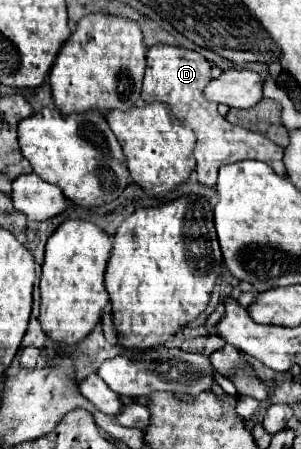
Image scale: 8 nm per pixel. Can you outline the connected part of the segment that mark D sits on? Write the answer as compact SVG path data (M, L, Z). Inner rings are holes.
M152 45L148 49L148 63L146 63L146 75L144 75L144 85L142 85L142 99L146 103L162 101L168 103L174 115L192 127L196 133L196 147L194 147L194 157L196 157L196 175L198 181L212 187L216 183L218 169L226 163L236 163L240 159L258 159L268 163L278 175L284 175L284 163L282 163L282 147L272 143L268 137L246 131L244 127L232 125L222 117L216 109L216 103L210 103L204 99L204 87L212 81L210 75L212 65L198 55L192 49L184 47L172 47L172 45Z

